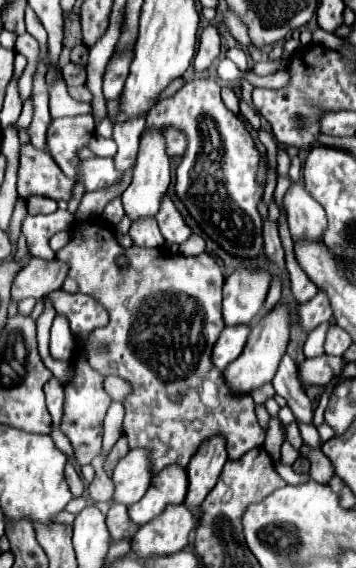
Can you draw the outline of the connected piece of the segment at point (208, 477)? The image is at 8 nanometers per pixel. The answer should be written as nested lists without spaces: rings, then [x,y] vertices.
[[[216,434],[216,438],[208,438],[200,450],[192,456],[192,462],[188,464],[188,494],[186,494],[186,506],[200,518],[202,510],[200,504],[204,502],[206,494],[216,484],[224,464],[228,460],[226,448],[224,448],[224,436]]]

